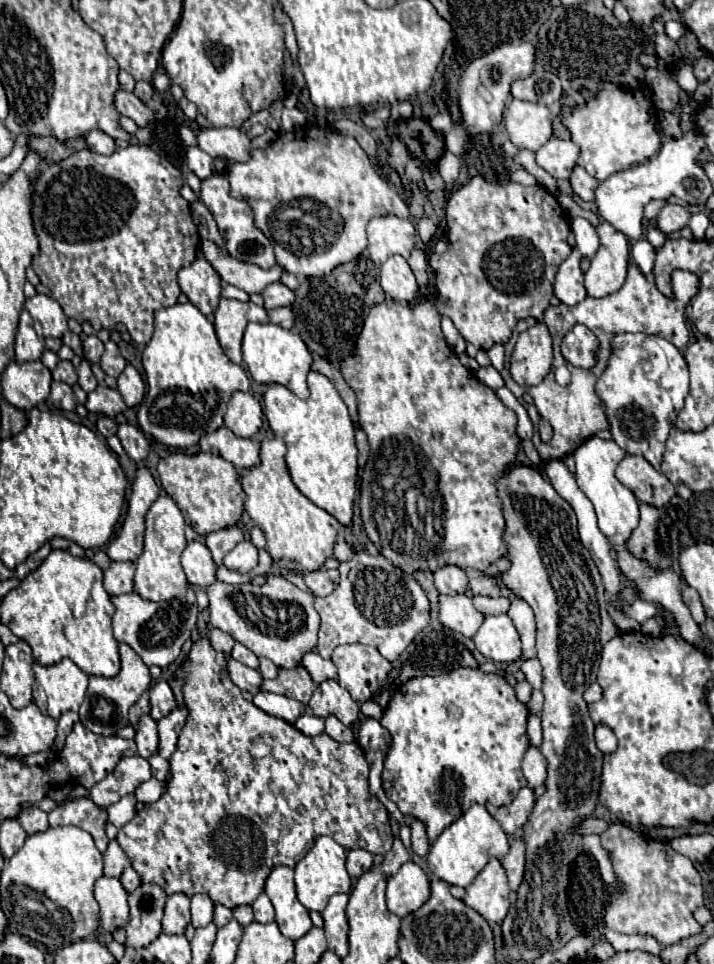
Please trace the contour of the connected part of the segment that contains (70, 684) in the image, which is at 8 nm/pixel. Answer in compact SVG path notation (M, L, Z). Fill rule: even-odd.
M68 658L52 666L32 666L36 674L34 702L38 708L52 716L60 718L66 710L78 710L88 688L88 676Z

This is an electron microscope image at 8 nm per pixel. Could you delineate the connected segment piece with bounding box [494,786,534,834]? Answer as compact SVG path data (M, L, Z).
M526 786L518 792L518 796L514 798L514 802L510 806L498 808L494 818L500 822L500 826L504 828L506 834L514 834L516 830L520 830L526 824L532 808L534 808L534 792L532 792L532 788Z

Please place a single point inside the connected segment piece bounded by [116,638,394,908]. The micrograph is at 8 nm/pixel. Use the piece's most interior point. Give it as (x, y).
(247, 791)

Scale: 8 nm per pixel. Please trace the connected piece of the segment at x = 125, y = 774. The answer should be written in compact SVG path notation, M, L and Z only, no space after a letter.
M126 756L118 762L116 770L108 774L104 780L100 780L94 788L88 790L88 798L102 810L108 810L108 806L116 804L122 796L134 792L134 788L148 780L150 764L142 756Z

